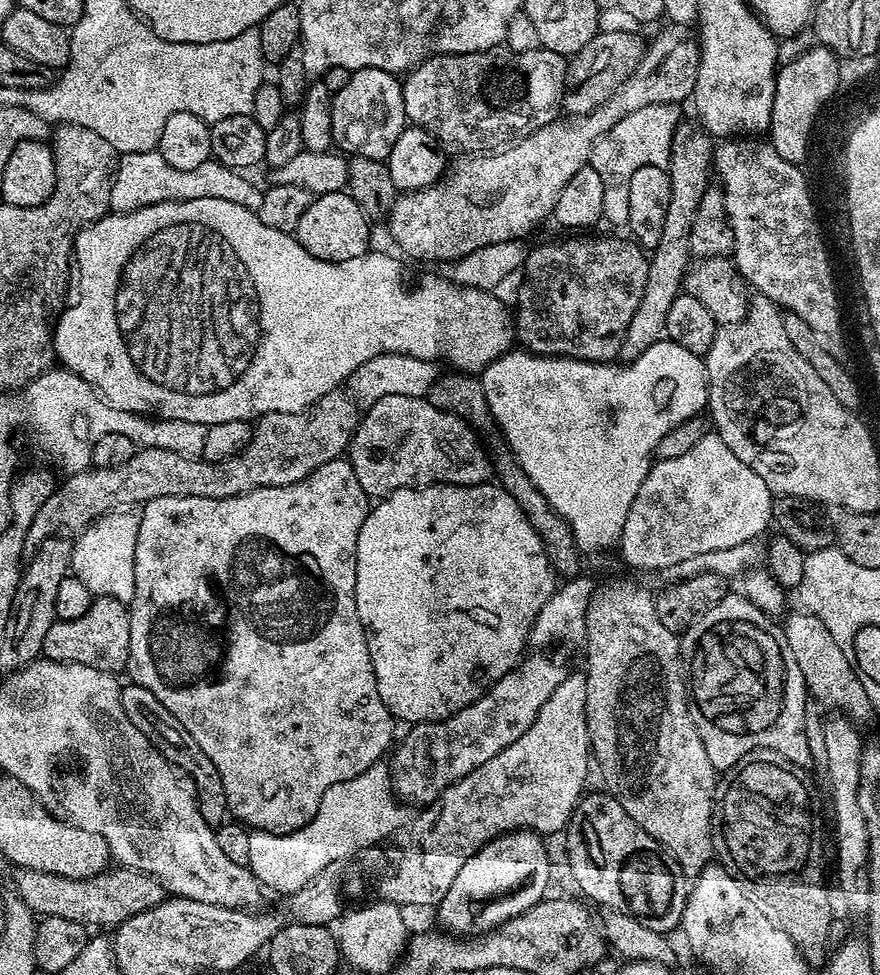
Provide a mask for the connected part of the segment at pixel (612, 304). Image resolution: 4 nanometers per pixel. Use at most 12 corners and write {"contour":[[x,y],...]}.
{"contour":[[631,239],[524,258],[514,336],[537,356],[615,361],[646,290]]}

